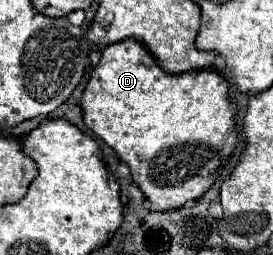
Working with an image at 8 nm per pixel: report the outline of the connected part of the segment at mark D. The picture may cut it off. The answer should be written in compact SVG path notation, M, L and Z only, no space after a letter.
M133 38L109 44L103 50L101 62L83 90L81 110L87 128L103 138L103 142L129 166L131 178L151 202L151 210L181 208L185 202L201 198L215 184L219 168L227 164L237 146L237 104L229 98L229 82L221 72L213 68L185 74L163 72L147 48Z

